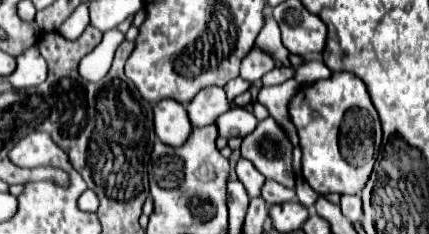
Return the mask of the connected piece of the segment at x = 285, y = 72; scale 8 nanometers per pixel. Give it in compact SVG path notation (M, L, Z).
M282 66L282 68L274 68L272 72L268 72L268 74L262 78L262 82L264 82L264 86L282 84L282 82L286 82L286 80L294 78L294 72L296 72L296 68L294 68L294 66Z

